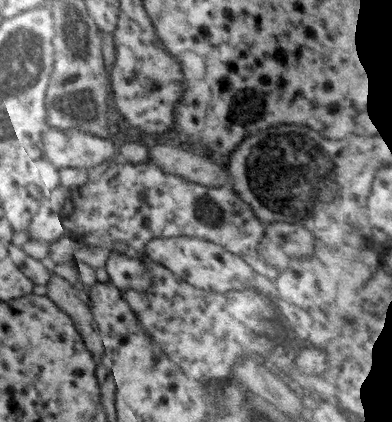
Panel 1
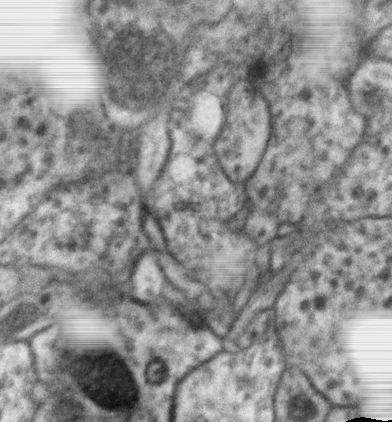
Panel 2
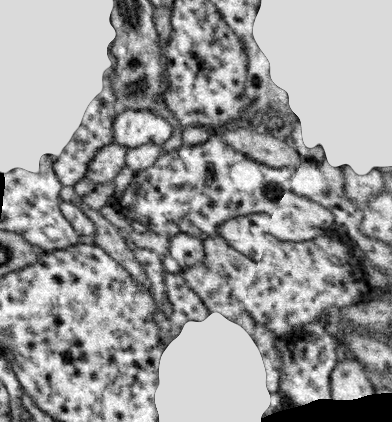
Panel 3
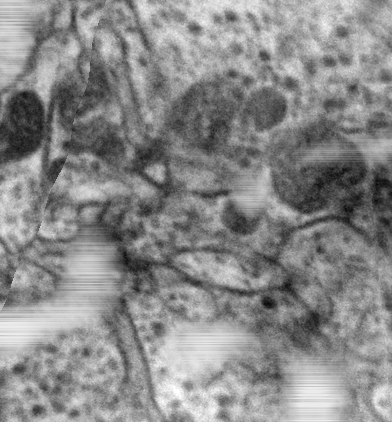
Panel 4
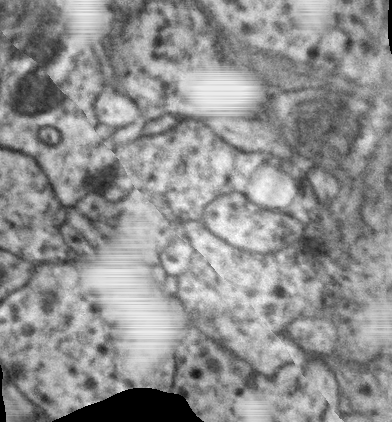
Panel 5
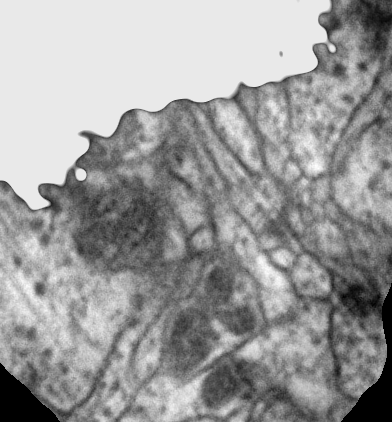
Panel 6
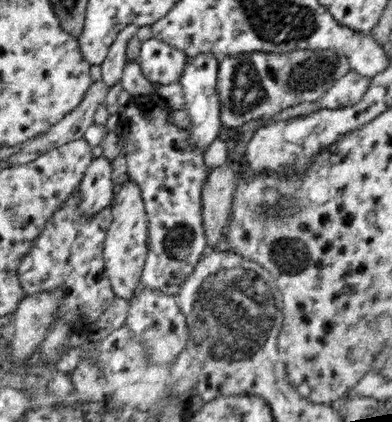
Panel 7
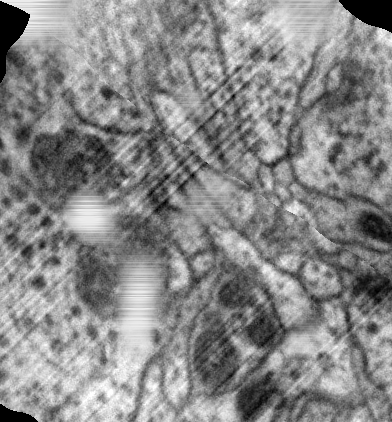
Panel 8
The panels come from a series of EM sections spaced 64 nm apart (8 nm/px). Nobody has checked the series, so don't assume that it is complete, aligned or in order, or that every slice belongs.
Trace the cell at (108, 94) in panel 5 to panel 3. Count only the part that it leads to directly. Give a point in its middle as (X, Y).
(132, 128)

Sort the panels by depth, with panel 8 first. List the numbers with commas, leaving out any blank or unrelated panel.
8, 6, 4, 7, 1, 3, 2, 5

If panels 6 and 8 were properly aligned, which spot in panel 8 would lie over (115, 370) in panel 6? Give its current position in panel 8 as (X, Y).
(146, 408)

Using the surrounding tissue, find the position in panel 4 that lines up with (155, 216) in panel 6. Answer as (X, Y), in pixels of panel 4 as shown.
(206, 151)

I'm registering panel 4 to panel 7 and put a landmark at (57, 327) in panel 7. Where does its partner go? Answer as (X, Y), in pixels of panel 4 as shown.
(313, 346)

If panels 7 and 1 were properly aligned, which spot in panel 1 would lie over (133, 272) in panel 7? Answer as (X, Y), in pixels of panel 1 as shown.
(228, 263)

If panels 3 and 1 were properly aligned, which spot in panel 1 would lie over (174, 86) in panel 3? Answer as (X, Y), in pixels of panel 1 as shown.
(114, 102)

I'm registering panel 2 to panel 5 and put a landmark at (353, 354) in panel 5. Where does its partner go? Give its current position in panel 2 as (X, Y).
(358, 13)

